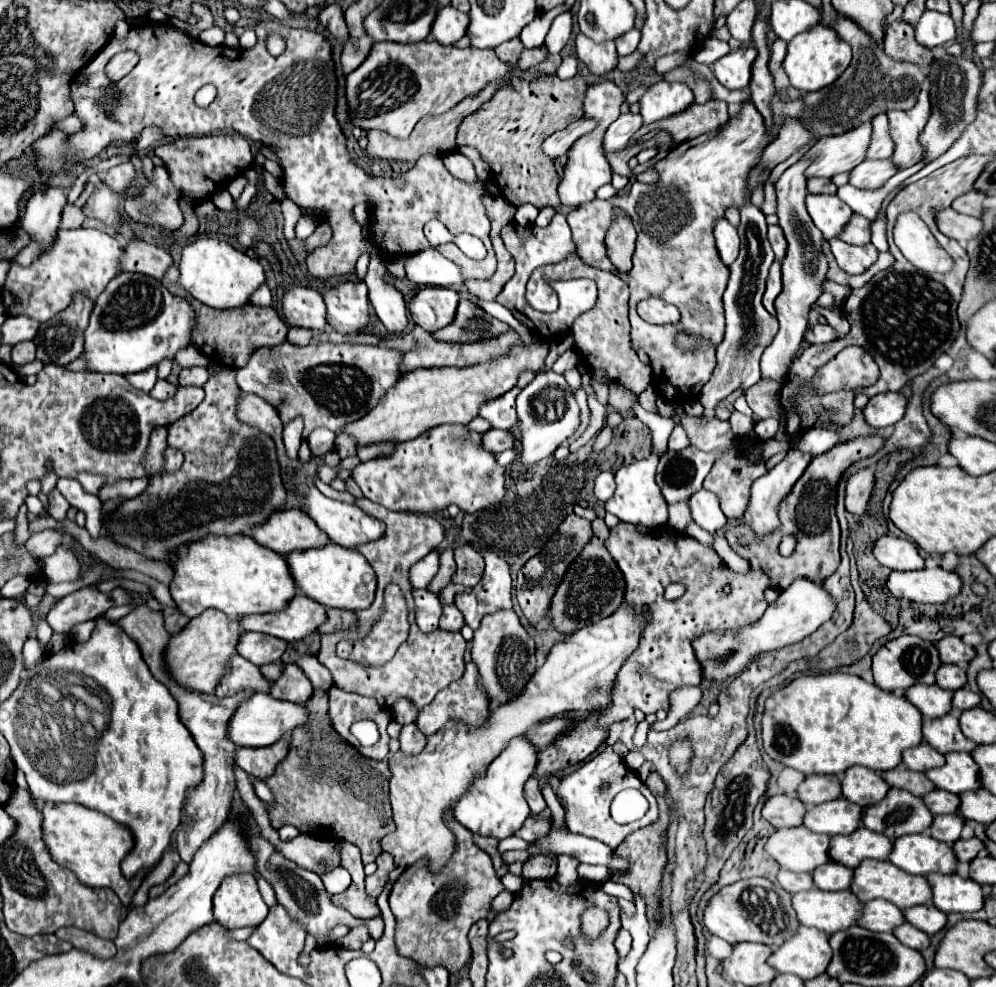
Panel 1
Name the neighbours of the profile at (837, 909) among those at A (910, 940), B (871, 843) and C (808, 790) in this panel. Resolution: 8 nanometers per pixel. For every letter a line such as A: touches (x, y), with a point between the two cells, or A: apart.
A: apart
B: apart
C: apart

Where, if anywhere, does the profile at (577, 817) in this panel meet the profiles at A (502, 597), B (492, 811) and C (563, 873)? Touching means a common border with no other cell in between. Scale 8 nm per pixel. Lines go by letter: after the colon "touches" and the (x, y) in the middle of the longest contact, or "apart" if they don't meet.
A: apart
B: apart
C: apart

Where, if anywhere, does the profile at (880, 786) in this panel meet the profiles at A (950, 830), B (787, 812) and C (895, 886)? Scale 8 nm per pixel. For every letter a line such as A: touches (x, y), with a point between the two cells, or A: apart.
A: apart
B: apart
C: apart

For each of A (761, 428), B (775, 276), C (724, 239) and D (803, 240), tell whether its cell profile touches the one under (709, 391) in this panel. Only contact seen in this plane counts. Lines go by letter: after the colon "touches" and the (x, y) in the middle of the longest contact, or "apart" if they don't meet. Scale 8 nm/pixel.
A: apart
B: touches (765, 290)
C: touches (739, 246)
D: touches (768, 345)

